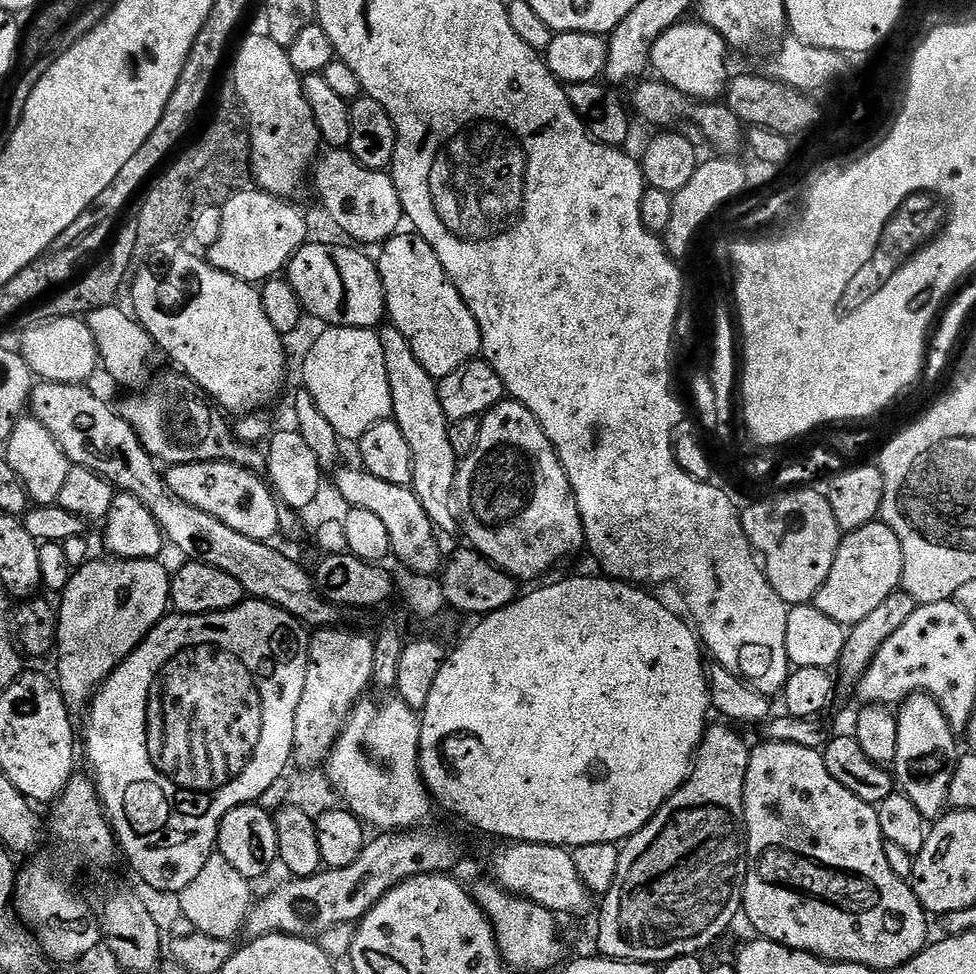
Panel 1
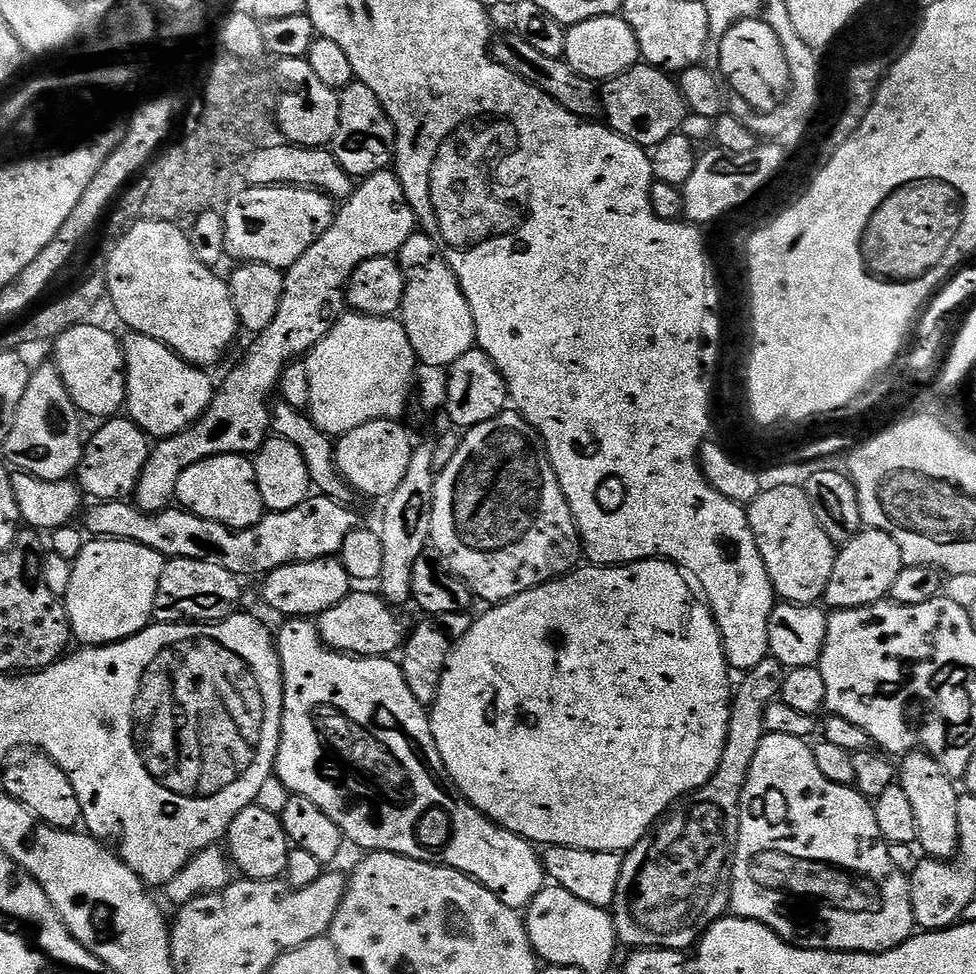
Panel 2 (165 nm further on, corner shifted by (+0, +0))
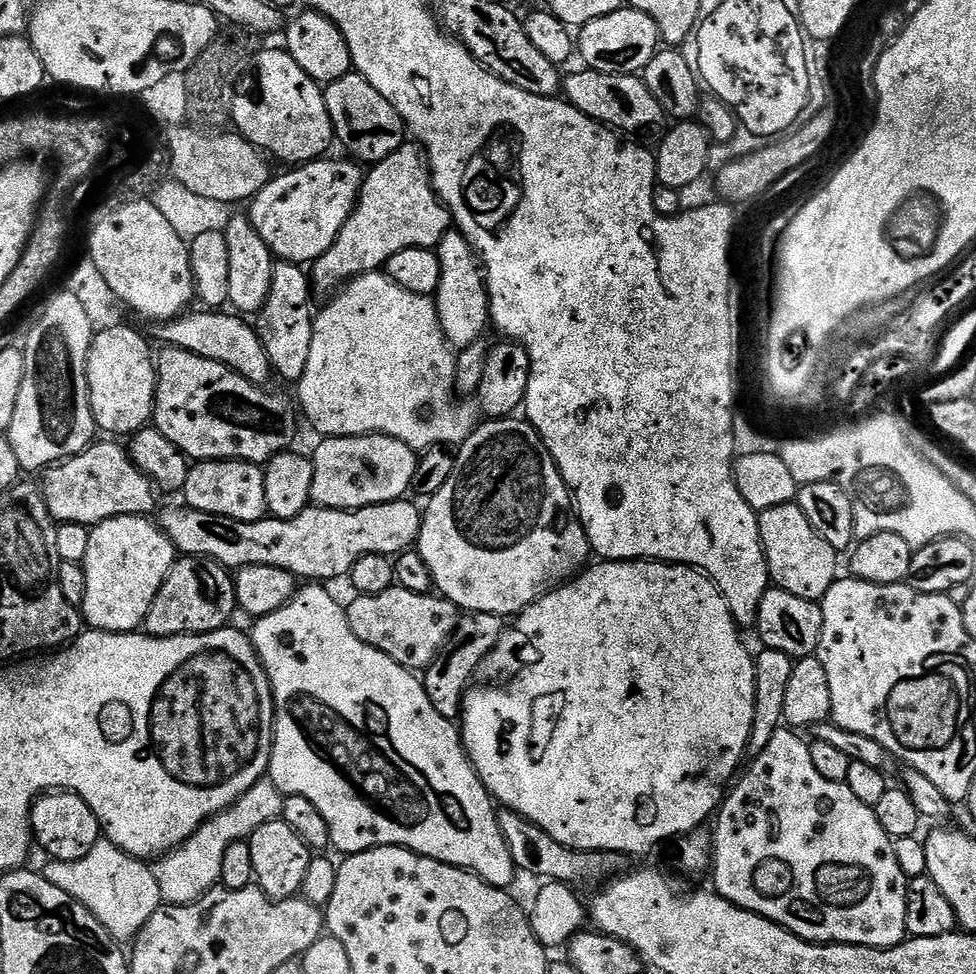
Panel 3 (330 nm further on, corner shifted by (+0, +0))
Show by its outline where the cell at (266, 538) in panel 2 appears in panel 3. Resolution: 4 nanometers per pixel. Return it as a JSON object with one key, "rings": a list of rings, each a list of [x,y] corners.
{"rings":[[[408,498],[382,502],[365,508],[322,508],[309,506],[289,520],[265,518],[254,522],[231,520],[225,516],[215,516],[199,512],[187,506],[168,508],[158,516],[160,529],[170,538],[177,553],[185,556],[207,556],[217,560],[229,570],[239,570],[246,566],[274,566],[286,570],[291,576],[304,582],[328,582],[339,576],[347,577],[352,571],[354,562],[366,554],[378,554],[389,558],[401,552],[407,552],[420,539],[421,509],[415,508]]]}

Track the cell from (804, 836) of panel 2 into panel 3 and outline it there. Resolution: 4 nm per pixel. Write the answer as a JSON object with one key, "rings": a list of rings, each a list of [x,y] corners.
{"rings":[[[781,726],[774,734],[774,738],[770,738],[766,750],[762,750],[751,761],[752,765],[749,766],[748,773],[744,777],[741,775],[731,791],[725,795],[715,817],[717,820],[712,841],[710,877],[712,876],[713,882],[716,883],[713,884],[715,891],[739,908],[765,916],[766,919],[773,920],[775,924],[790,930],[801,940],[811,940],[814,944],[860,944],[863,948],[898,946],[904,943],[908,936],[906,894],[909,877],[902,874],[902,866],[898,866],[898,858],[894,858],[893,839],[886,834],[886,830],[882,830],[874,809],[866,806],[866,802],[858,802],[854,790],[850,790],[847,784],[829,782],[826,778],[822,778],[822,774],[818,774],[814,762],[810,762],[809,741],[803,740],[800,736],[803,735],[799,731]]]}

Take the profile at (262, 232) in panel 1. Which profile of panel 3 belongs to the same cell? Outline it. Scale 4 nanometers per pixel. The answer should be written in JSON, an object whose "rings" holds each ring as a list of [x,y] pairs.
{"rings":[[[351,158],[310,160],[307,164],[273,175],[271,182],[247,205],[248,220],[277,261],[311,266],[338,238],[346,218],[356,206],[365,173]]]}

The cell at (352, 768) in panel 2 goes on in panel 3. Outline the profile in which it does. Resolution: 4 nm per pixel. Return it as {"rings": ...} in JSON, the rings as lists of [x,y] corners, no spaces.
{"rings":[[[316,582],[305,583],[292,595],[290,602],[286,602],[286,606],[274,610],[274,614],[259,617],[250,633],[256,656],[268,675],[272,687],[272,704],[276,707],[276,722],[272,729],[272,757],[268,763],[267,775],[285,796],[301,796],[314,802],[318,814],[326,818],[331,847],[336,847],[340,854],[365,852],[371,848],[408,848],[419,856],[434,858],[455,868],[466,868],[495,888],[511,889],[511,884],[518,877],[518,869],[510,854],[510,846],[506,846],[506,838],[502,838],[497,805],[486,790],[482,778],[478,778],[466,754],[459,727],[453,721],[442,718],[438,710],[434,710],[434,702],[430,702],[421,677],[415,671],[394,662],[394,658],[382,654],[382,650],[374,650],[374,646],[362,642],[362,638],[358,638],[358,634],[350,630],[345,605],[340,605],[324,588],[327,587]]]}

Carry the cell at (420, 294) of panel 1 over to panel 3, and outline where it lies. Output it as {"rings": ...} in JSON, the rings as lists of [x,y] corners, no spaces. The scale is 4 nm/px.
{"rings":[[[448,231],[434,251],[442,266],[442,278],[438,282],[438,290],[434,297],[438,318],[449,344],[453,349],[461,350],[481,339],[485,335],[484,327],[489,327],[488,285],[484,282],[482,265],[476,253],[460,231]]]}

